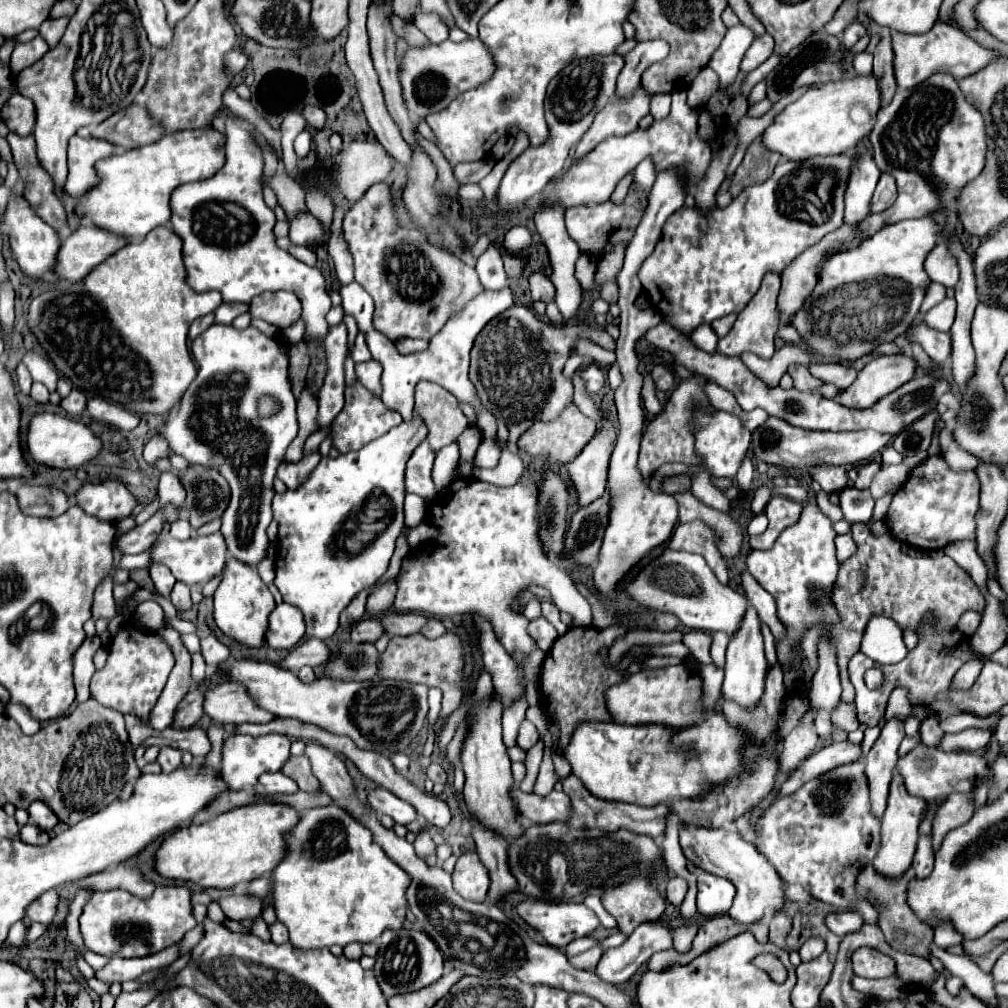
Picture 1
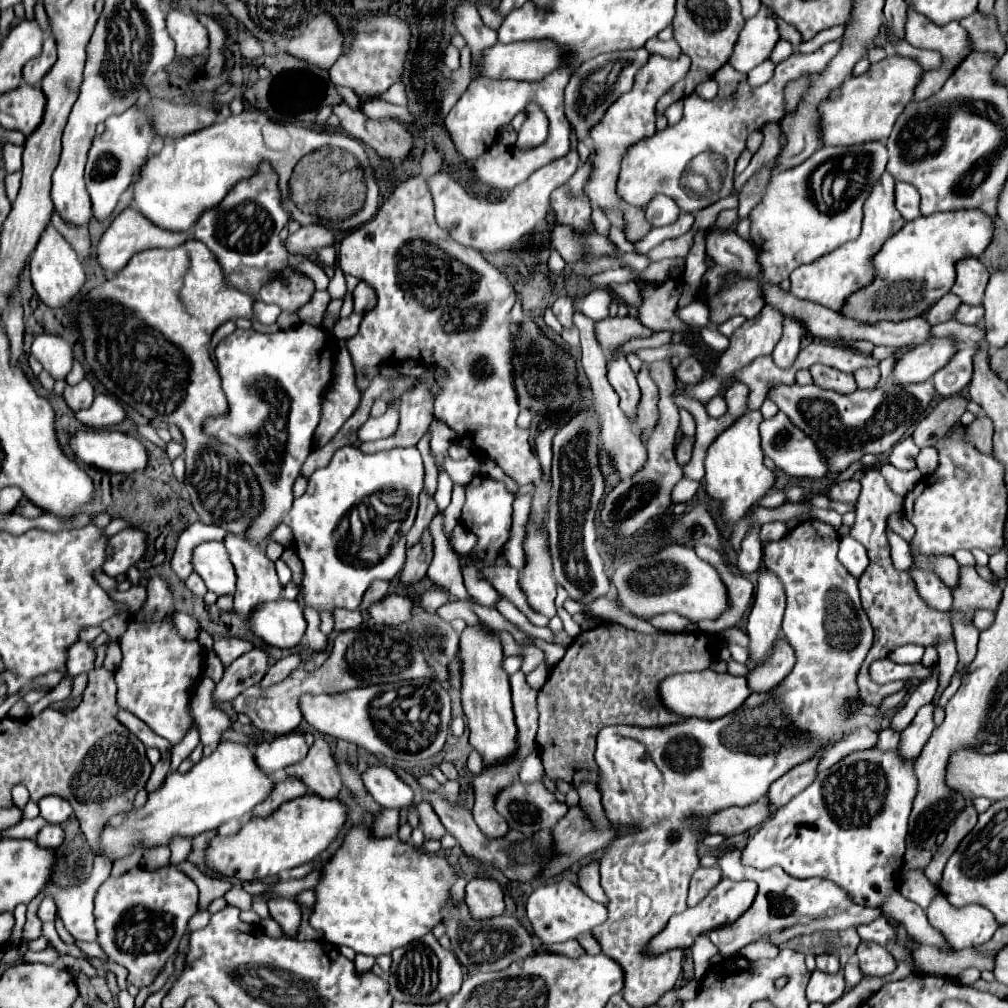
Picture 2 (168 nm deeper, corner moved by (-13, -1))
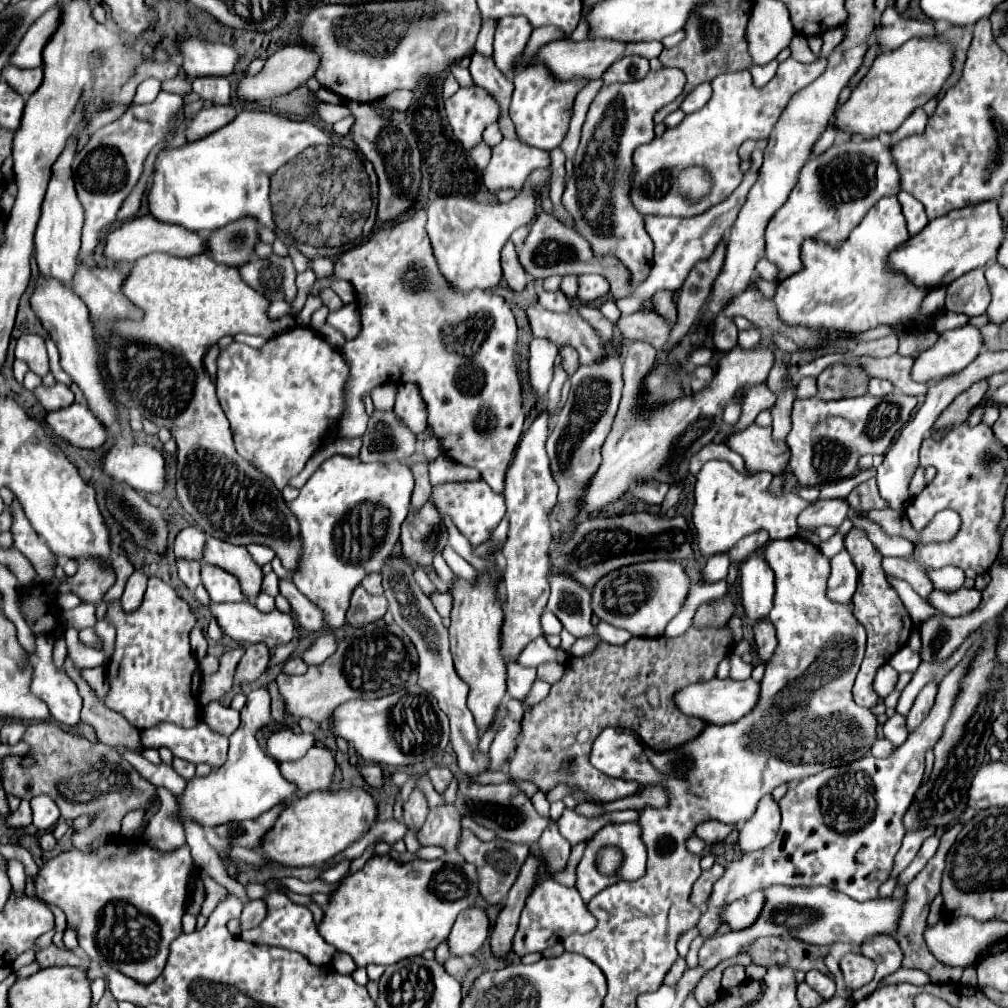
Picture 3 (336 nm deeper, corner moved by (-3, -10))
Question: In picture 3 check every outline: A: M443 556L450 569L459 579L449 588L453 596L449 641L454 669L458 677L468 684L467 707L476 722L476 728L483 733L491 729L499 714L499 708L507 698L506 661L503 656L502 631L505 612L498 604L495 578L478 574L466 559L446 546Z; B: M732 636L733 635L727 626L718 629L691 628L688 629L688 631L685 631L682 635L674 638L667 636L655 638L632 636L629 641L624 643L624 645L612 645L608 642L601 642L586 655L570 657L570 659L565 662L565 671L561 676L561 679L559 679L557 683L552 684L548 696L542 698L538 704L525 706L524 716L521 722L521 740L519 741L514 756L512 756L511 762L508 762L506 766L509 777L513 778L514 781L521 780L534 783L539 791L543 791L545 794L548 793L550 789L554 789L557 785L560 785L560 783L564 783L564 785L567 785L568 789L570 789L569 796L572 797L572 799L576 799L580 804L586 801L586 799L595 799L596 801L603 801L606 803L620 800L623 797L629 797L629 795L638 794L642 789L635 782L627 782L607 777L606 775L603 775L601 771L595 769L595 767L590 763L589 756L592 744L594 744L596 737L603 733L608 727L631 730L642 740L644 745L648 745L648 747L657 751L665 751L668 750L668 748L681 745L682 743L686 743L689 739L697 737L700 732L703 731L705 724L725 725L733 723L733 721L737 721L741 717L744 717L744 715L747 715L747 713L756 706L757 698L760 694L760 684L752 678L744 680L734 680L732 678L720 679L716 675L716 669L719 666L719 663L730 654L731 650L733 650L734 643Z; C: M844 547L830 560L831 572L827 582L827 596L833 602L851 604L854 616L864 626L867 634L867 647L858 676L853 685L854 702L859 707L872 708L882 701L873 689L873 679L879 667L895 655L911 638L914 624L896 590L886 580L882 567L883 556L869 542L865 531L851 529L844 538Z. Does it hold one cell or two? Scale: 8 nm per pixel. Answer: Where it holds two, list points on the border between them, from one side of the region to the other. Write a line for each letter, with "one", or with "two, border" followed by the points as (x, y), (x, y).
A: two, border (479, 574), (475, 583), (471, 583), (461, 577), (459, 578)
B: two, border (716, 677), (691, 682), (679, 688), (671, 697), (671, 701), (680, 711), (705, 723)
C: two, border (845, 548), (857, 568), (856, 588), (850, 599), (851, 603)

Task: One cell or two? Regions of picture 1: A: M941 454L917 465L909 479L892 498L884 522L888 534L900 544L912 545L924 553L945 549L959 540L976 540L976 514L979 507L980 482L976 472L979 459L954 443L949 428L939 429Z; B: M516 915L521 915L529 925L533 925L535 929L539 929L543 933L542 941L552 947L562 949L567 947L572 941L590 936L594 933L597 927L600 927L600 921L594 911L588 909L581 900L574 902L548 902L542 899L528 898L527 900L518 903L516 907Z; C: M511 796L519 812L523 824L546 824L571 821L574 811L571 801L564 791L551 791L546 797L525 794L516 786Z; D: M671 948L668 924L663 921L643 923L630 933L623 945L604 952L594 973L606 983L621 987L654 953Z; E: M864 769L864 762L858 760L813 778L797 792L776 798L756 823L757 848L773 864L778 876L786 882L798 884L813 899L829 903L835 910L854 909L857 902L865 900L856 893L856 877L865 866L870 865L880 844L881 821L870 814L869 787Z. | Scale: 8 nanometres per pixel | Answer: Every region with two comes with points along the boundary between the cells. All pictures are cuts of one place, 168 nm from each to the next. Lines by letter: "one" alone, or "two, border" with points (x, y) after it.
A: two, border (941, 454), (946, 464), (952, 470), (972, 470), (975, 472)
B: one
C: one
D: one
E: one

